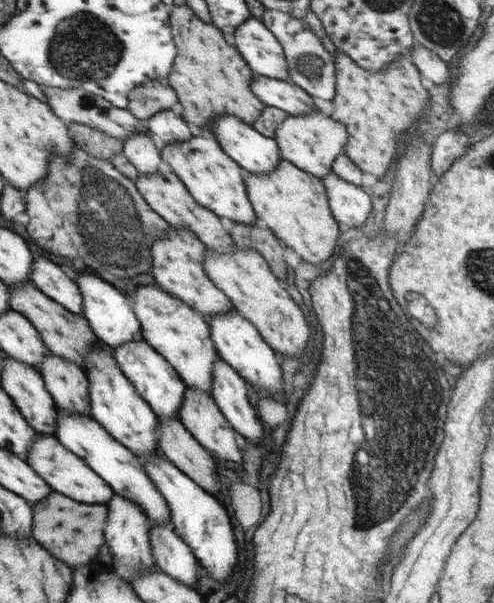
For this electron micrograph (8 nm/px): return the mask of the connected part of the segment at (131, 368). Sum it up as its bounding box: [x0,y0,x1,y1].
[114,340,186,420]

